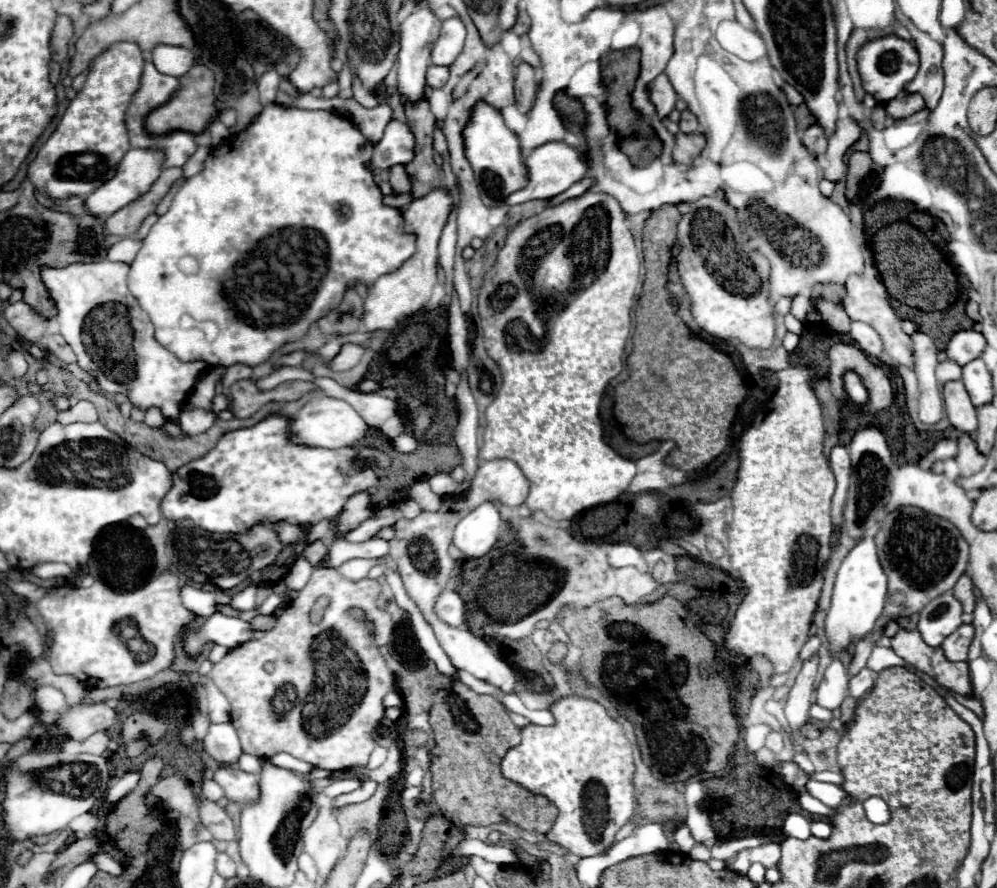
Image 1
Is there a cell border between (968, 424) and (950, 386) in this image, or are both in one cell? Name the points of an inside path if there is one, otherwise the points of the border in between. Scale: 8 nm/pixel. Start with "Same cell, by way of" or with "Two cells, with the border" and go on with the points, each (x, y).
Same cell, by way of (963, 404)

